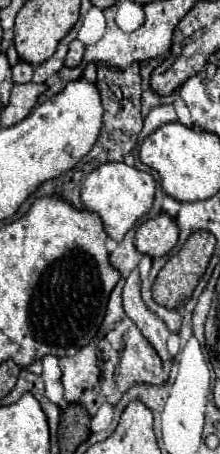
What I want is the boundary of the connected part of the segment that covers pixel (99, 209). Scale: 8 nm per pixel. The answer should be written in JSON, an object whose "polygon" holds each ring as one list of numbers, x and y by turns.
{"polygon":[[106,162,96,166,86,176,86,180,82,182,80,198,88,210,96,212,102,218,106,234,116,242,120,242,124,234,134,226,134,222,148,214,154,202,154,192,156,192,156,180,152,174,142,172,124,162]]}

